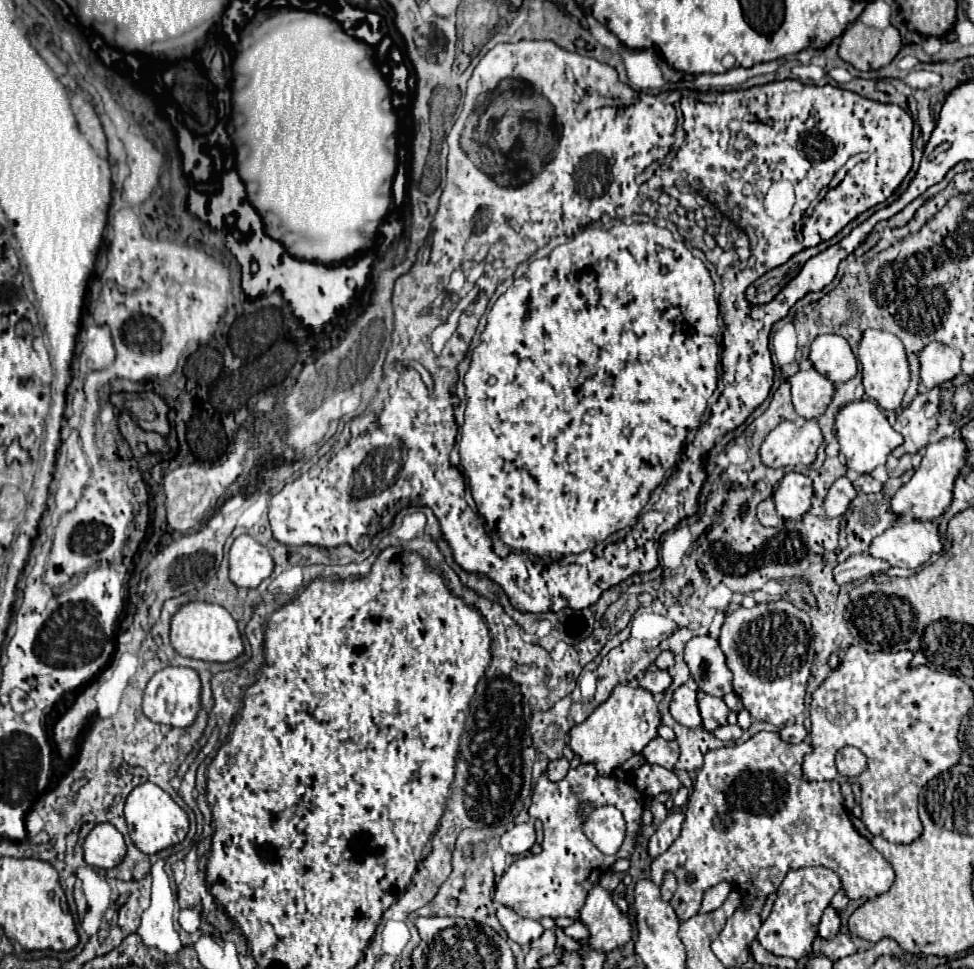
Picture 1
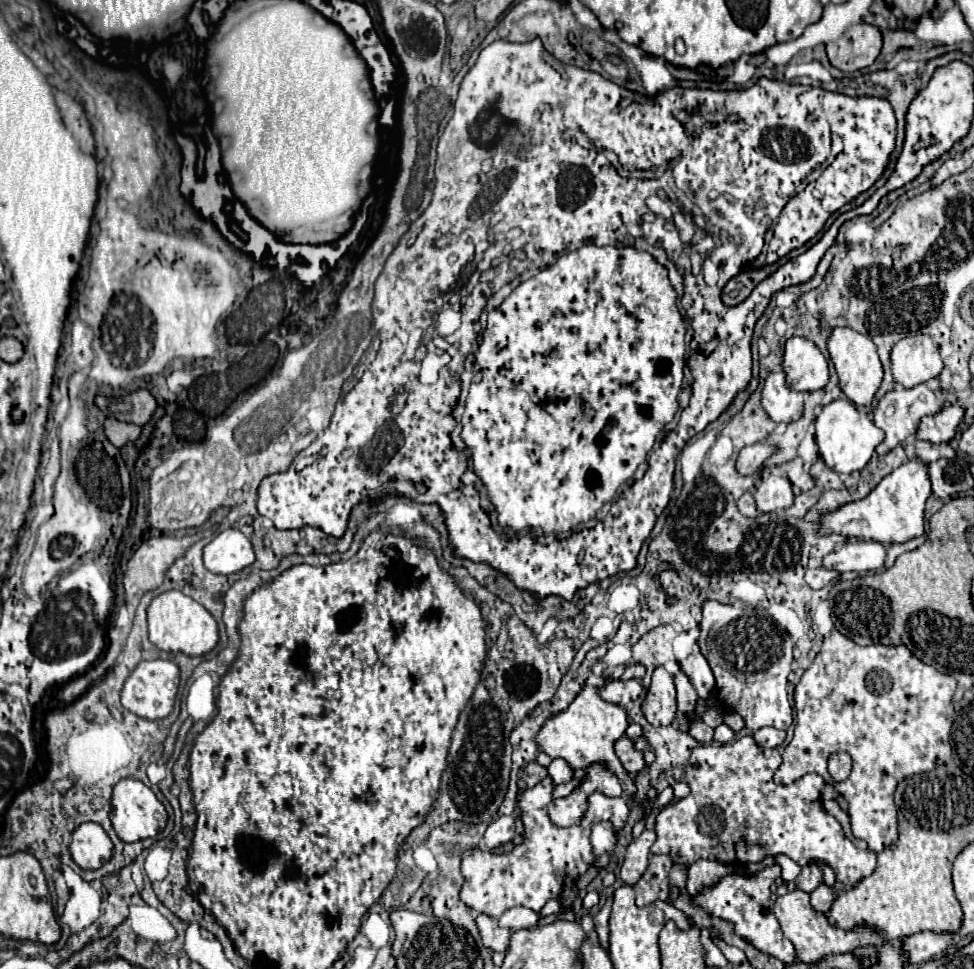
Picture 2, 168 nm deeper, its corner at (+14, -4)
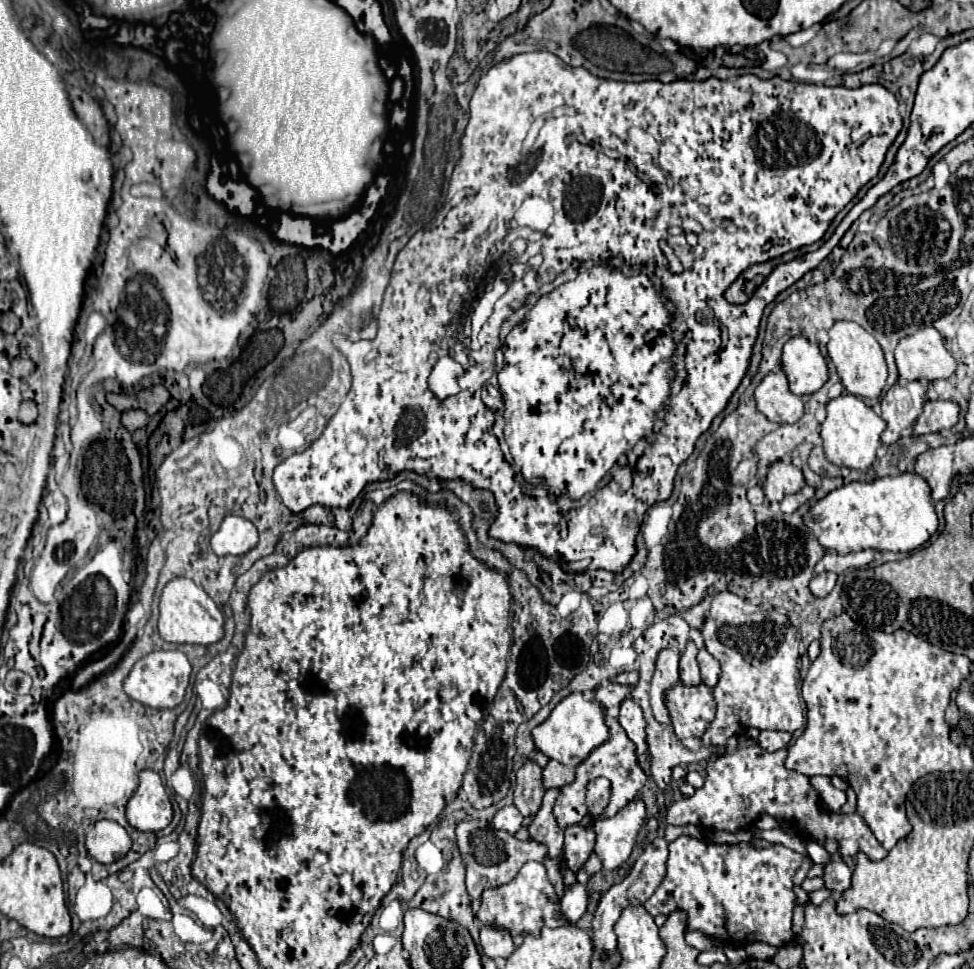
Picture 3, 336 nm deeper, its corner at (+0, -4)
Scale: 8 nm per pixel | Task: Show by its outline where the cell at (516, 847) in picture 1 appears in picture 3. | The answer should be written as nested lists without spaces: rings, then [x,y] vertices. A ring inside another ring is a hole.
[[[510,805],[510,807],[504,807],[496,817],[494,817],[494,821],[492,821],[492,825],[496,827],[496,829],[504,829],[504,831],[508,831],[510,835],[514,835],[520,827],[522,827],[522,815],[520,815],[520,811],[514,807],[514,805]]]

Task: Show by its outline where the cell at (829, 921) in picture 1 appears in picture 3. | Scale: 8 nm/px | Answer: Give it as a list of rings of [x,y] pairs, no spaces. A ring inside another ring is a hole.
[[[830,861],[824,867],[824,875],[822,877],[824,877],[824,887],[828,891],[842,895],[844,891],[850,889],[852,871],[850,871],[850,867],[844,861]]]

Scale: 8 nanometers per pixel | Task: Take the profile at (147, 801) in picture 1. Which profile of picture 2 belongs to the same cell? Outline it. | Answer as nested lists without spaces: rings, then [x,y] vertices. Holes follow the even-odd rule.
[[[122,779],[116,783],[114,793],[112,793],[110,819],[112,819],[112,827],[116,835],[126,843],[134,843],[146,837],[156,837],[166,827],[168,813],[148,785],[144,785],[138,779]]]

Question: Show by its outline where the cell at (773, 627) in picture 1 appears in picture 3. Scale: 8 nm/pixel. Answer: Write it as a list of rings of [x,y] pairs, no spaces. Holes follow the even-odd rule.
[[[722,591],[712,599],[712,609],[704,621],[702,633],[708,653],[714,659],[718,659],[722,667],[722,677],[718,685],[712,689],[714,699],[718,703],[716,719],[712,721],[710,729],[700,737],[702,745],[706,745],[706,741],[710,741],[710,745],[726,745],[726,739],[730,739],[744,727],[756,727],[760,731],[778,729],[778,731],[794,733],[805,724],[806,718],[802,711],[798,689],[800,673],[796,667],[800,658],[798,653],[800,633],[790,625],[790,621],[784,615],[780,615],[774,609],[770,611],[762,609],[760,605],[754,605],[730,591]]]

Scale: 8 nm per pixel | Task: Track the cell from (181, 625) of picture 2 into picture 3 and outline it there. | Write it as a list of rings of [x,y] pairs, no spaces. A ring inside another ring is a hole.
[[[172,579],[160,597],[160,619],[158,619],[160,637],[174,645],[214,645],[224,637],[224,615],[218,605],[208,597],[208,593],[198,587],[192,579]]]

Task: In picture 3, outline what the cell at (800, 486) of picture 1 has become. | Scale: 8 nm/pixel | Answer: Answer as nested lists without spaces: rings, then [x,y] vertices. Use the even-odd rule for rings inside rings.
[[[778,461],[770,467],[766,483],[764,483],[764,495],[770,503],[782,501],[786,495],[796,495],[804,487],[804,475],[802,471],[792,465]]]

